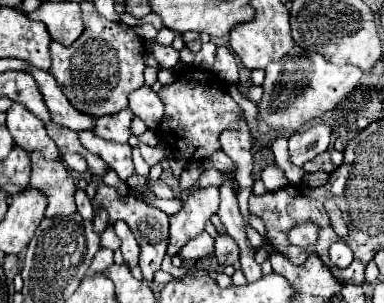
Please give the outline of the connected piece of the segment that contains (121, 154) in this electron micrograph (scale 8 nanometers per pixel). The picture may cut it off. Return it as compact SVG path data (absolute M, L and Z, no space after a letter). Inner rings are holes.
M81 131L79 133L81 143L95 155L99 155L111 169L117 171L119 179L127 181L135 171L133 171L133 159L131 159L131 145L129 143L111 143L105 141L97 135L93 135L93 131Z

